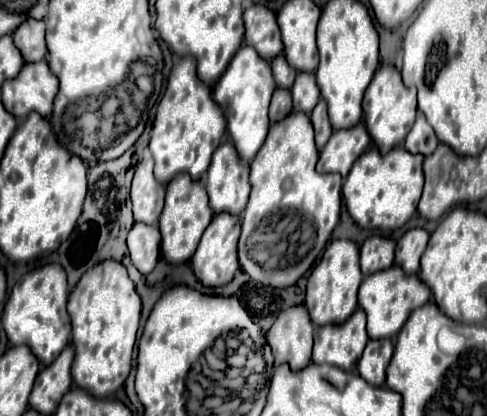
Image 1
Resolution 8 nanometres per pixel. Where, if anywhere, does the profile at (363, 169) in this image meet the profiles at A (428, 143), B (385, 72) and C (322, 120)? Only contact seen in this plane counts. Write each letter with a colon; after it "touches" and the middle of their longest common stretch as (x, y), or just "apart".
A: touches (412, 153)
B: touches (388, 151)
C: apart

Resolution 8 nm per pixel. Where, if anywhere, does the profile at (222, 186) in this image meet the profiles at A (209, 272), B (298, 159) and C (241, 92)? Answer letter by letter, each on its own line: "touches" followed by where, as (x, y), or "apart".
A: touches (227, 212)
B: touches (250, 190)
C: touches (236, 151)

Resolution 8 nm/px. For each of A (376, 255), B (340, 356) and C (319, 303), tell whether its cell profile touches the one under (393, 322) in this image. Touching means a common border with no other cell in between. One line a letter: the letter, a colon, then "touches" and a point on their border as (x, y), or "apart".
A: touches (379, 271)
B: touches (365, 322)
C: touches (357, 292)

